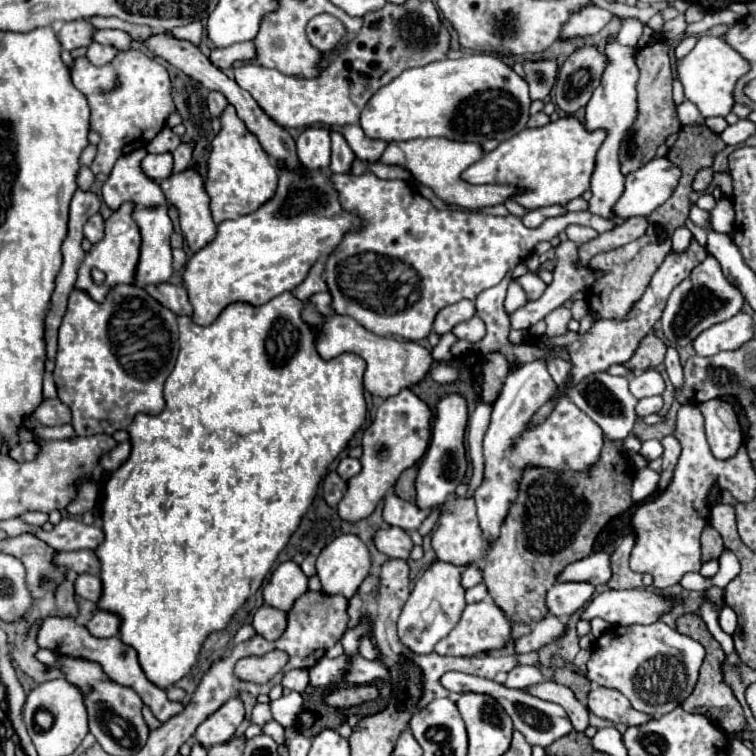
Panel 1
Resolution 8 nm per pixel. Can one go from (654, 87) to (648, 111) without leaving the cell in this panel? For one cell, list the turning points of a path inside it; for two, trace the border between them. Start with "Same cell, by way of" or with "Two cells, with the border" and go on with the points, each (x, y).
Same cell, by way of (650, 99)

